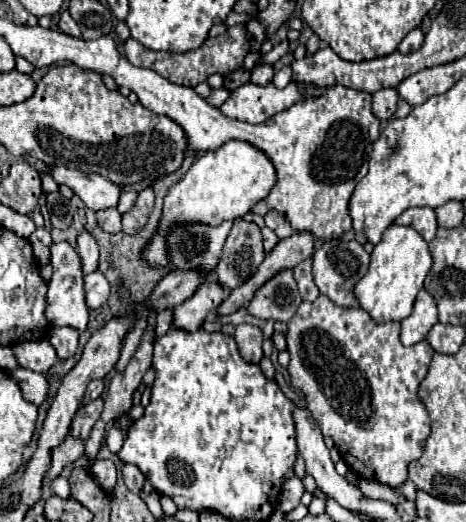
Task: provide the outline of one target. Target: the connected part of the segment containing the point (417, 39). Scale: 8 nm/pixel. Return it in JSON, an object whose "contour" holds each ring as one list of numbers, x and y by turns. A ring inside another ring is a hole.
{"contour":[[415,28,415,30,411,30,403,40,401,40,401,44,399,44,399,52,415,52,419,46,423,44,423,32,419,30,419,28]]}

